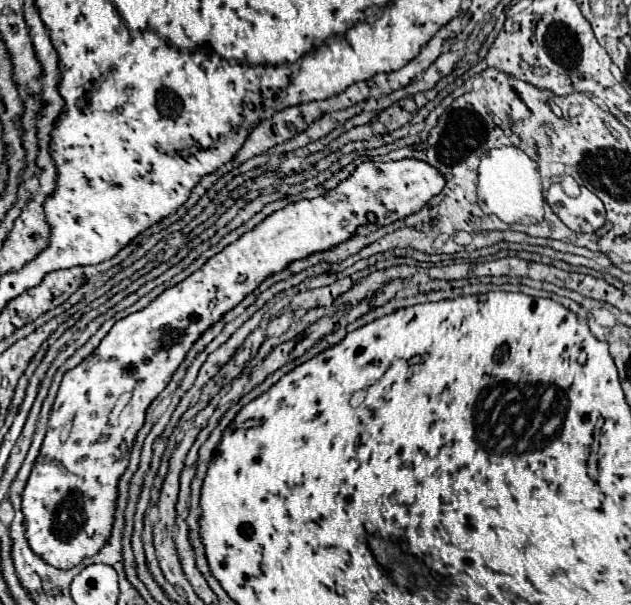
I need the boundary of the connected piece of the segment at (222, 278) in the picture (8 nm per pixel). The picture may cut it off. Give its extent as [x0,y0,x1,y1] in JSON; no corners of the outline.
[21,158,445,570]

